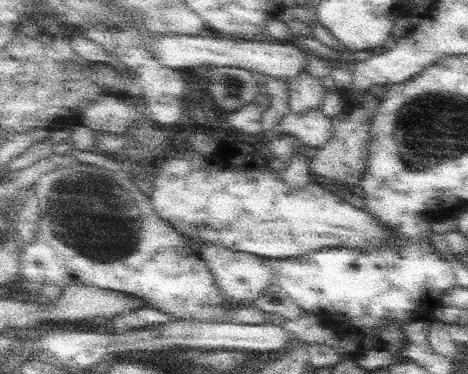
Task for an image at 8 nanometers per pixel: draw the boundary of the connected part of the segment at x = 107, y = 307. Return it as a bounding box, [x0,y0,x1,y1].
[50,284,148,322]

